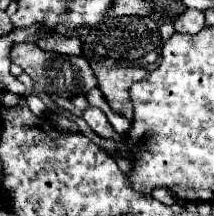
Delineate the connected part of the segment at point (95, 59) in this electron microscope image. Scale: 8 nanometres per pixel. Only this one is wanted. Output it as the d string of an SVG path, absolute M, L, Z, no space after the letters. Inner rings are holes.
M111 17L105 19L97 29L91 29L83 43L83 55L87 51L87 61L97 77L97 87L105 95L109 107L131 121L133 107L129 99L129 87L141 81L147 73L161 63L163 39L157 29L157 21L151 17Z

